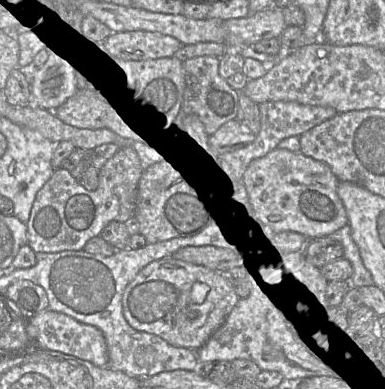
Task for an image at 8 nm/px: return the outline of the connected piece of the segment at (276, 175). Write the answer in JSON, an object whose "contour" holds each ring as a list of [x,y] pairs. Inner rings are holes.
{"contour":[[[275,148],[265,156],[254,159],[246,168],[244,178],[252,192],[256,214],[273,230],[291,230],[309,239],[326,237],[348,224],[345,207],[337,194],[340,182],[330,167],[301,152]]]}

